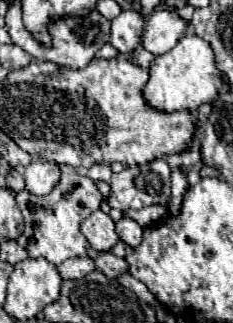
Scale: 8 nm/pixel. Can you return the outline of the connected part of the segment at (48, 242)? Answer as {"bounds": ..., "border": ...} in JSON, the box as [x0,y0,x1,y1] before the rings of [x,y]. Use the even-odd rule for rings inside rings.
{"bounds":[17,167,103,265],"border":[[[63,167],[61,179],[55,185],[53,193],[45,197],[31,195],[29,191],[17,193],[17,205],[25,217],[25,231],[17,239],[21,247],[27,249],[29,257],[45,257],[53,265],[61,265],[65,259],[71,257],[85,257],[87,255],[87,239],[81,233],[81,223],[99,209],[103,195],[99,193],[93,179],[77,173],[73,167]]]}

